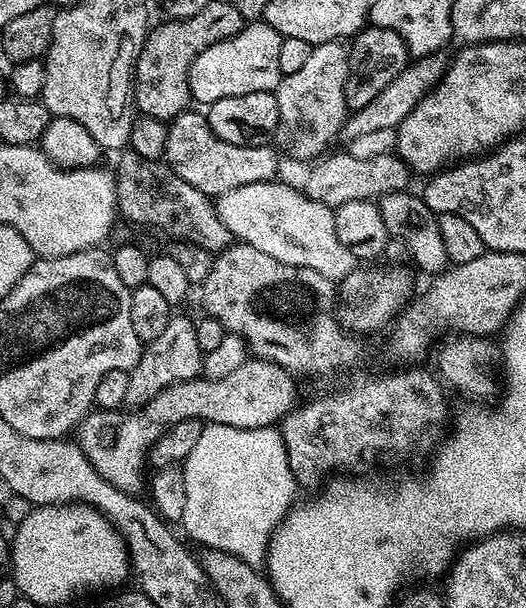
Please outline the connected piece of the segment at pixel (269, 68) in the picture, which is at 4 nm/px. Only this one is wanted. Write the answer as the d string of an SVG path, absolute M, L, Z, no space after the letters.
M265 20L243 25L242 31L228 40L204 48L190 69L190 97L195 103L209 104L228 96L244 96L248 92L277 91L282 80L280 72L280 44L282 35Z

